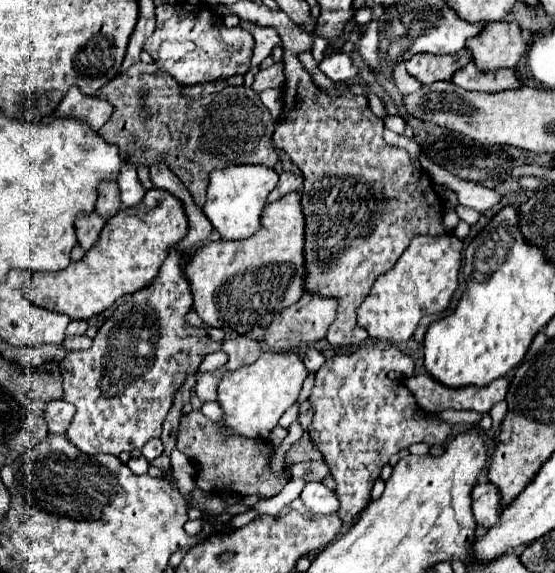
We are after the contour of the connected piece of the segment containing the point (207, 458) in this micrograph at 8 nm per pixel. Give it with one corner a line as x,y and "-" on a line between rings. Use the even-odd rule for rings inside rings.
190,411
180,421
178,431
178,451
194,459
198,467
196,485
202,491
232,491
238,495
260,495
264,499
274,497
288,481
288,473
282,477
276,475
268,467
268,459
272,455
272,445
262,439
248,439
238,433
226,435
226,427
222,423
210,421
202,411

